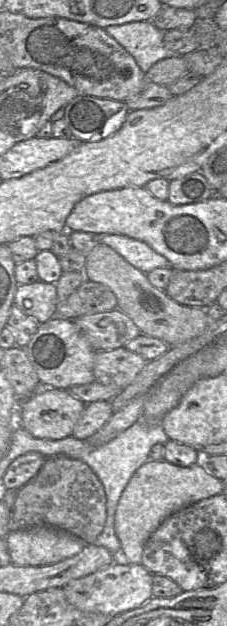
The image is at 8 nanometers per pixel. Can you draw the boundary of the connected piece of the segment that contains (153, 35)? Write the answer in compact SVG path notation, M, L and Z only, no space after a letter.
M151 21L112 25L104 30L132 55L144 73L158 61L175 56L164 46L165 31L155 27Z

